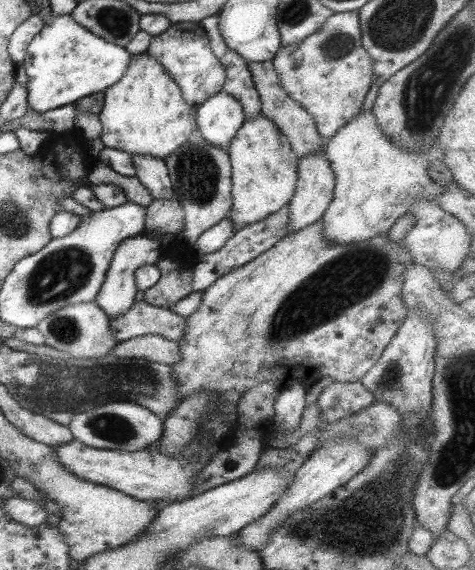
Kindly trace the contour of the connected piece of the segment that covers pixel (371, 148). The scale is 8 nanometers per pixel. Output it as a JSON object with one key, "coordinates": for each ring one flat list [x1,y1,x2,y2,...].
{"coordinates":[[372,109,360,110,352,120,335,132,334,138,327,139,324,157,330,163,329,167,335,179,331,202,321,217,322,238,330,244,355,243,383,233,401,215,407,214,407,210,419,199,429,199,429,202,436,204,441,188,449,182,454,183,449,169,443,163,443,155,436,140,425,144,423,151,419,153,403,151,397,147,397,144,391,143,381,131]]}

